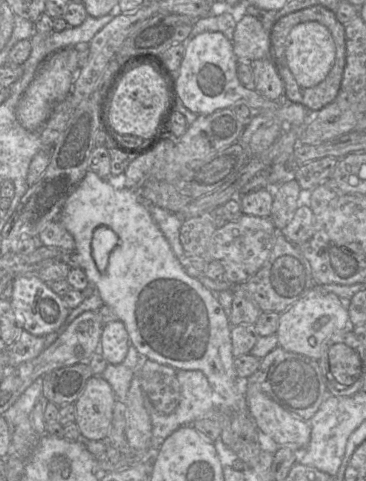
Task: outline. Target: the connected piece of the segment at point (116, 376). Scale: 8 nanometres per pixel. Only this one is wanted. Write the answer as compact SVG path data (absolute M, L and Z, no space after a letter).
M130 343L127 356L120 364L107 365L101 376L111 385L118 400L126 401L135 373L139 370L141 355Z

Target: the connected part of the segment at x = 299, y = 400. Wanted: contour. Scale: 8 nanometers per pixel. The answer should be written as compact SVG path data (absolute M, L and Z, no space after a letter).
M276 347L261 359L258 370L247 378L249 386L257 386L286 411L298 415L304 421L316 414L329 394L317 360L302 354Z

